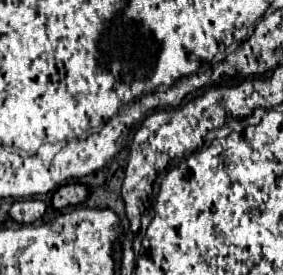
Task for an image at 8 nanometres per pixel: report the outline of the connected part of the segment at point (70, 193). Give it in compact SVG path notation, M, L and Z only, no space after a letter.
M66 184L60 186L54 196L52 196L52 206L54 208L68 208L68 206L78 206L86 200L88 196L88 188L82 184Z

